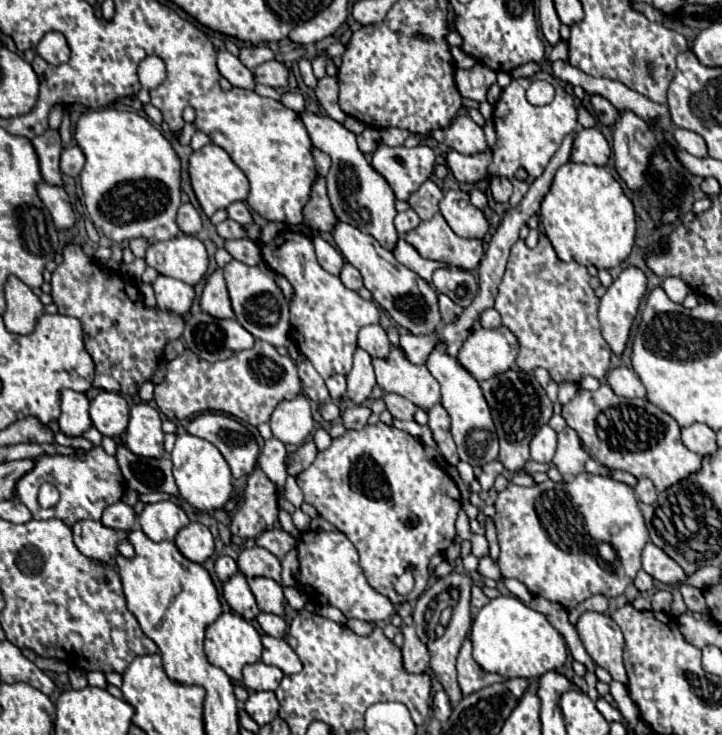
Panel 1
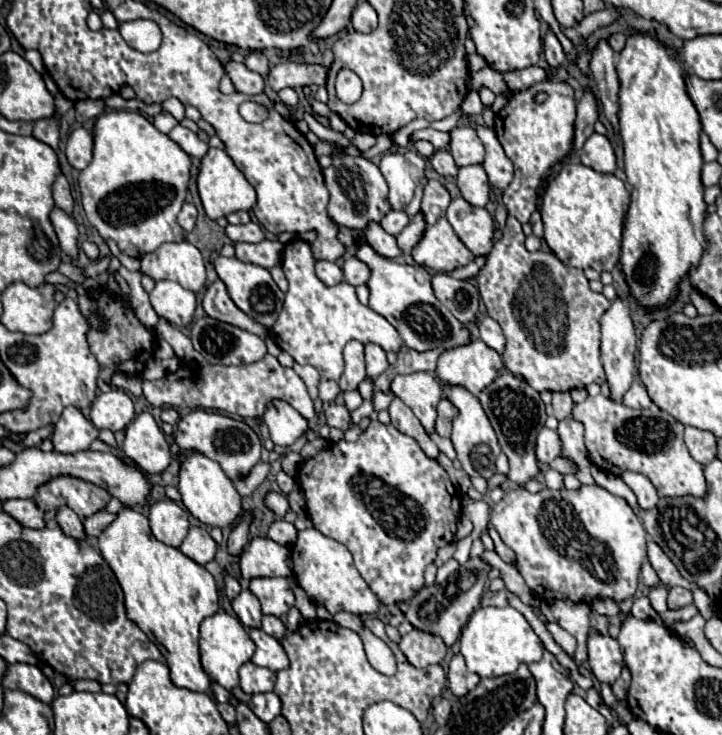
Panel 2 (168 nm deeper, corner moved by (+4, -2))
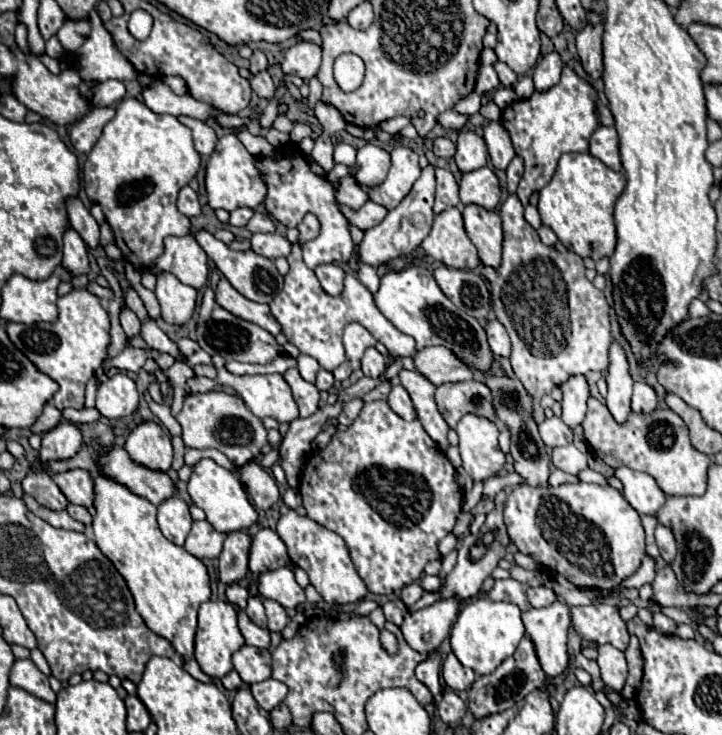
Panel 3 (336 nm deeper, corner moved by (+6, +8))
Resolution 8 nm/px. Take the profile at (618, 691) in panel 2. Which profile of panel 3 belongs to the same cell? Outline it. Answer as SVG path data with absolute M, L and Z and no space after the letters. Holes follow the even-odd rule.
M598 602L592 606L572 606L570 608L574 632L594 644L612 644L618 650L628 646L628 628L618 614L618 606L608 602Z

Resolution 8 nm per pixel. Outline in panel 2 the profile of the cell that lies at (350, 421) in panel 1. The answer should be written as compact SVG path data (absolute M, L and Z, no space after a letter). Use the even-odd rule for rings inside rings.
M362 402L362 406L358 406L356 410L350 412L350 418L352 418L352 424L360 424L364 418L368 418L372 414L372 402Z

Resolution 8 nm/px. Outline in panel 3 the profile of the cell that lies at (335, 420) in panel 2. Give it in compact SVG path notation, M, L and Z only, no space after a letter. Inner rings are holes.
M352 400L352 402L344 404L344 410L342 410L342 414L338 416L338 422L344 424L344 426L350 426L350 424L354 422L354 418L360 414L362 406L364 406L362 400Z

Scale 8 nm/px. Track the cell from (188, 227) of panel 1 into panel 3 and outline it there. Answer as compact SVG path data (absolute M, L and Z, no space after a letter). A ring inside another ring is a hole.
M184 186L178 194L178 210L192 218L192 216L198 216L200 214L200 204L198 204L198 196L196 192L190 188L190 186Z

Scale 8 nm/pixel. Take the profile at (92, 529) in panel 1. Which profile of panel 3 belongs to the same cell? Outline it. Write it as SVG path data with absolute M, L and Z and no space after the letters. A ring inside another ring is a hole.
M28 472L22 480L22 490L24 494L36 498L38 504L52 508L52 510L64 510L68 504L66 496L54 484L48 472Z

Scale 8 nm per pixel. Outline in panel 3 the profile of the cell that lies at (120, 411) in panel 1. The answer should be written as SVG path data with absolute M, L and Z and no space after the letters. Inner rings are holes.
M124 372L102 380L96 392L96 408L110 420L132 416L138 408L138 400L140 394L136 384Z

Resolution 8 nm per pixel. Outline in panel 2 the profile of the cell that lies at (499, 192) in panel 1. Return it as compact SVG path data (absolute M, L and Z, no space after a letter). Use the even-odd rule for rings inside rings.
M474 126L474 128L476 128L478 138L482 140L482 144L486 148L486 158L484 158L482 166L488 174L488 182L494 188L506 190L514 178L514 168L512 168L510 158L506 158L506 154L504 154L492 128L488 128L488 126Z

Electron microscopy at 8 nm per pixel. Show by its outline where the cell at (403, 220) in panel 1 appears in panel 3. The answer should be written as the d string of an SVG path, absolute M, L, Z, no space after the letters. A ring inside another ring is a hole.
M368 200L362 208L358 208L358 212L352 212L352 208L346 208L344 204L340 204L340 212L346 216L346 220L352 226L356 226L356 228L360 228L364 232L368 228L380 224L384 220L384 216L388 214L388 210L384 206L380 206L380 204L372 202L372 200Z

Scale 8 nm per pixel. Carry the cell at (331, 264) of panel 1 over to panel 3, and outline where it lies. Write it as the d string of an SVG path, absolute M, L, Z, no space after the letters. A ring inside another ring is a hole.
M320 264L314 272L316 272L326 294L338 296L342 292L342 284L344 284L346 274L338 264Z

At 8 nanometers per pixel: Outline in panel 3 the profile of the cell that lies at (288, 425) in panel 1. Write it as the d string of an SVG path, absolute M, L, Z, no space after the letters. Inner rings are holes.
M214 360L214 366L218 370L218 378L209 379L206 377L194 376L187 381L188 390L191 393L204 393L213 390L216 385L225 385L234 388L238 392L238 396L246 402L246 406L250 408L250 412L258 418L266 418L272 416L278 422L292 422L298 418L298 406L292 398L290 386L284 380L282 374L256 374L256 376L234 376L224 368L224 360Z

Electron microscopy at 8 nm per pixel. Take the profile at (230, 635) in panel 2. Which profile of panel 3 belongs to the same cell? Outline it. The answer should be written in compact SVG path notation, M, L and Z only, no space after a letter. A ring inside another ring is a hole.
M208 600L198 610L198 628L194 638L194 658L200 670L212 678L222 678L232 670L232 654L244 646L244 638L236 624L236 610L230 602Z

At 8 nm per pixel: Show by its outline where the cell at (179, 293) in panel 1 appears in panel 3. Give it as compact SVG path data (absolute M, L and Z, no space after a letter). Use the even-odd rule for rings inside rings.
M160 274L156 284L156 298L162 308L162 320L168 324L186 324L196 308L196 290L182 284L174 274Z

